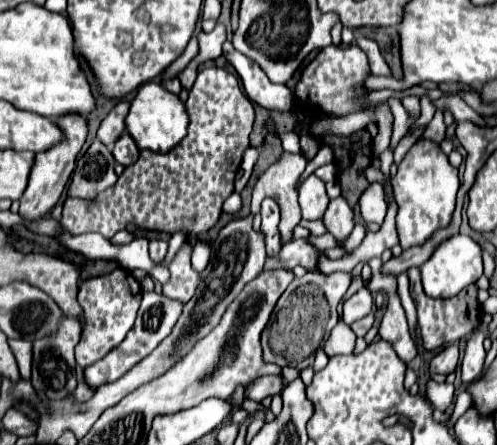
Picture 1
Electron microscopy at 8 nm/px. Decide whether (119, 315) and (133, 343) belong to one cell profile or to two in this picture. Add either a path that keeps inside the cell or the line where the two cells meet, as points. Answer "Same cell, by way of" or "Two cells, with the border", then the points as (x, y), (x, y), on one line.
Two cells, with the border (84, 368), (106, 357), (107, 353), (110, 353), (125, 339), (127, 333), (135, 324), (138, 312), (140, 312), (142, 292)

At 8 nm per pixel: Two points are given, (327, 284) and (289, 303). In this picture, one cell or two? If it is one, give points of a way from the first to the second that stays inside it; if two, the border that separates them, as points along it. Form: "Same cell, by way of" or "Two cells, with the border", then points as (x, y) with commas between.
Same cell, by way of (309, 294)

